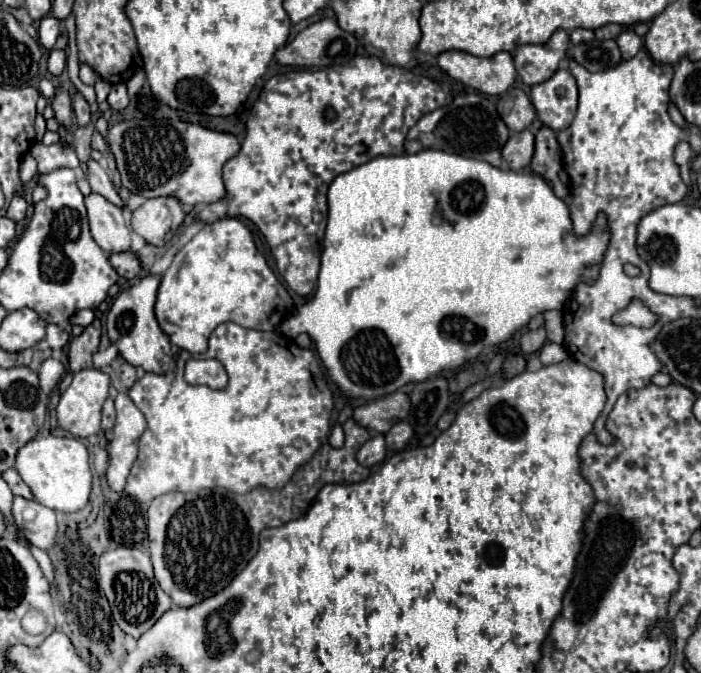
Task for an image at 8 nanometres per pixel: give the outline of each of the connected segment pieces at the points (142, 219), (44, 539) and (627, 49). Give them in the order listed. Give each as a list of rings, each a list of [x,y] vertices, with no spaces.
[[[173,197],[147,199],[131,215],[131,229],[141,235],[149,245],[165,245],[183,223],[185,211]]]
[[[23,497],[13,499],[13,517],[21,533],[39,549],[49,551],[55,545],[57,521],[55,511],[47,509],[37,501],[27,501]]]
[[[625,29],[619,37],[617,37],[617,45],[623,53],[623,59],[629,61],[631,57],[635,57],[635,53],[641,49],[641,37],[635,35],[633,29]]]

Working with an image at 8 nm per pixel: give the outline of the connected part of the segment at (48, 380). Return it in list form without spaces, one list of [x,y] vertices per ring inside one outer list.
[[[53,357],[47,359],[47,361],[43,361],[43,365],[41,365],[41,369],[39,369],[39,381],[41,381],[43,393],[49,395],[49,393],[59,385],[63,373],[65,373],[65,369],[63,369],[61,361],[57,361],[57,359],[53,359]]]

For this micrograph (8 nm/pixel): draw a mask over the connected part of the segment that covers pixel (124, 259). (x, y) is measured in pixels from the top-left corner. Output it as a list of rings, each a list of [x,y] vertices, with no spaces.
[[[127,251],[127,253],[115,253],[109,257],[113,269],[117,271],[119,277],[125,277],[125,279],[133,279],[139,271],[141,271],[141,263],[139,259],[135,257],[135,253]]]

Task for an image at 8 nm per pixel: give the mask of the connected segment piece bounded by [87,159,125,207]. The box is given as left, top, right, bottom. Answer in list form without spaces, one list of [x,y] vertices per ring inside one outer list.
[[[91,159],[89,165],[87,165],[87,181],[89,181],[93,193],[103,195],[107,201],[111,201],[111,203],[117,205],[117,207],[125,207],[123,199],[119,197],[119,193],[115,191],[113,183],[111,183],[107,171],[103,169],[101,163],[97,163],[97,161],[93,161],[93,159]]]

